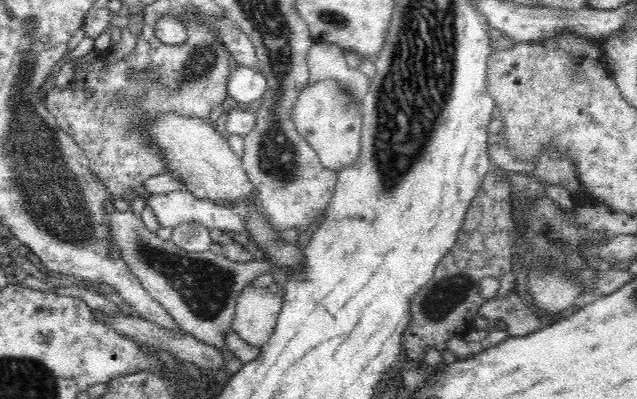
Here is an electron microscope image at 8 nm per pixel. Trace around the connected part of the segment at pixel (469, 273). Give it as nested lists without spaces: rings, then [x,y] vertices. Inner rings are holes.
[[[494,166],[487,172],[477,196],[469,206],[454,247],[443,256],[431,280],[420,288],[410,305],[411,320],[403,334],[401,352],[409,359],[423,362],[425,349],[434,348],[441,354],[447,349],[448,340],[463,338],[474,330],[473,322],[478,311],[486,304],[479,293],[483,278],[496,278],[500,287],[495,298],[509,296],[517,288],[513,266],[515,223],[511,219],[511,183],[506,170]]]

